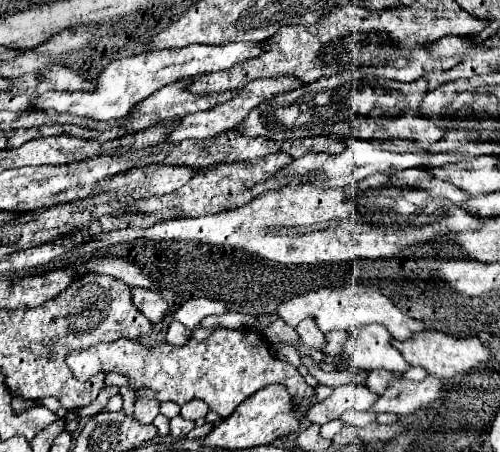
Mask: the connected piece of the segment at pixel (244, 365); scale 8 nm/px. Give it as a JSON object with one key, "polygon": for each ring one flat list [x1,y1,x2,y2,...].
{"polygon":[[217,330,207,340,189,340,183,346,171,346,161,342,157,346,145,346,139,340,121,338,115,342,99,342,89,348,71,350,67,354,67,366,73,376,81,382,103,372,121,372,127,376,127,386,133,392,147,388,155,392,157,402,175,402,179,406,191,400,203,400,209,410,217,412,221,418,229,418,235,408,269,384,287,386,295,402,315,396,315,388,309,388,299,370,279,358,273,358,267,350,269,344,255,330]]}

